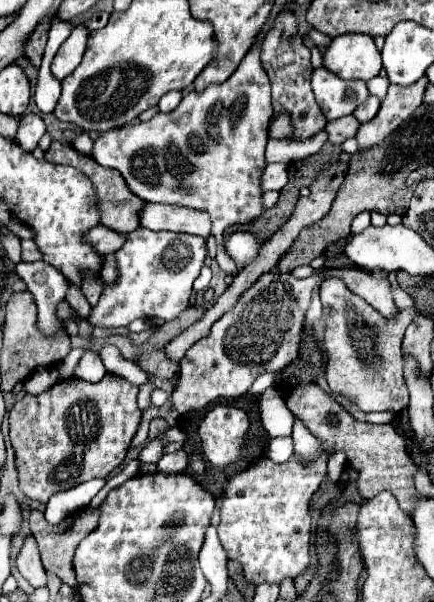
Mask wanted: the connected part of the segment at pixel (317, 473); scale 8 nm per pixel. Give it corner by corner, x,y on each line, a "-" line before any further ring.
323,450
313,462
301,462
293,454
287,462
277,464
263,456
253,466
233,474
223,490
219,540
227,552
227,558
237,560
243,566
243,574
249,582
281,584
285,578
295,580
309,568
309,540
311,540
311,516
309,506
313,492
319,490
327,476
329,452

